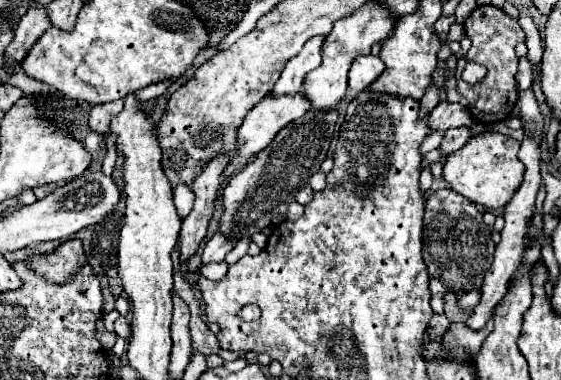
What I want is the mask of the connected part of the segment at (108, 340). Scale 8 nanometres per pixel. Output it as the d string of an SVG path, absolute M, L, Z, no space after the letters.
M102 319L98 321L98 335L96 335L96 339L102 343L104 349L112 349L112 345L116 343L116 335L112 335L112 333L108 333L108 331L104 329Z

